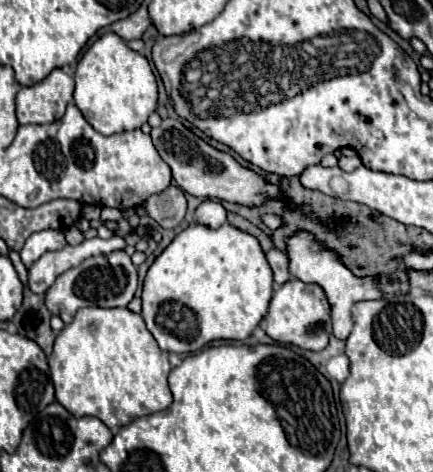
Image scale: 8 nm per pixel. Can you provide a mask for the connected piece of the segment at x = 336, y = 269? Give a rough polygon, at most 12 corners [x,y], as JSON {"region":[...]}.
{"region":[[310,232],[286,238],[290,274],[324,288],[334,336],[346,340],[352,308],[380,300],[380,276],[354,276]]}

